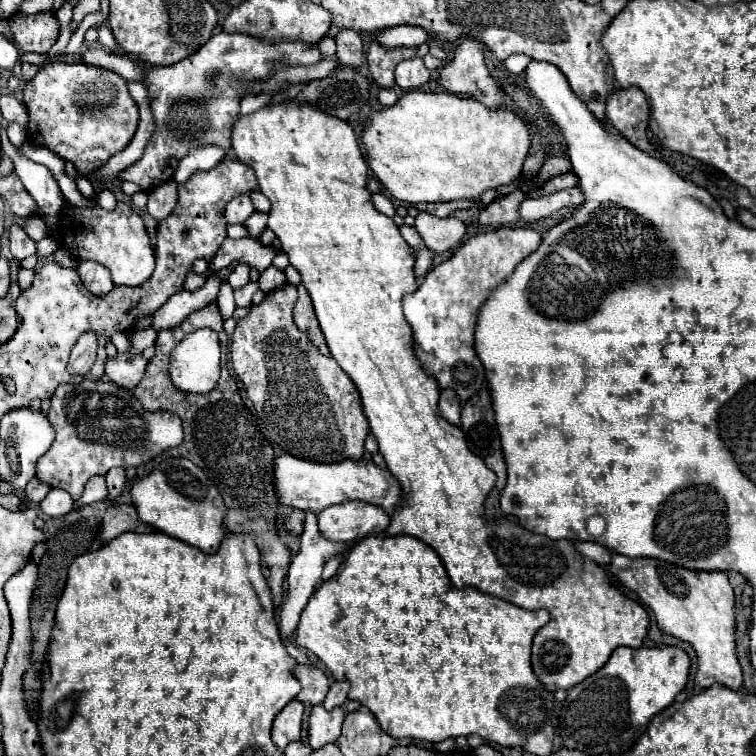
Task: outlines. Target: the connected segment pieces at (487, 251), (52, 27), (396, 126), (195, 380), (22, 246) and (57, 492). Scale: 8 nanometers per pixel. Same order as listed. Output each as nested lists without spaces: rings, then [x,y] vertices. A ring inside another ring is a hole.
[[[499,227],[499,229],[479,233],[471,239],[467,239],[447,261],[435,265],[425,275],[421,287],[413,295],[403,297],[405,319],[409,321],[409,325],[413,329],[415,353],[417,353],[423,369],[437,379],[439,387],[453,389],[463,401],[481,389],[481,385],[485,383],[485,369],[483,369],[481,359],[477,357],[475,343],[473,343],[479,309],[481,309],[483,301],[487,301],[489,291],[497,289],[497,285],[503,285],[507,281],[507,277],[513,273],[513,269],[525,257],[529,257],[533,251],[537,251],[539,245],[541,245],[541,235],[531,227]]]
[[[13,13],[11,19],[7,19],[9,23],[9,31],[13,35],[15,45],[21,51],[29,51],[29,53],[47,53],[51,49],[51,45],[57,41],[59,37],[59,21],[53,13],[35,13],[35,15],[27,15],[27,13]]]
[[[415,89],[403,93],[393,107],[371,113],[363,131],[363,143],[367,147],[373,175],[395,199],[409,203],[447,203],[457,199],[477,199],[487,189],[497,189],[519,179],[523,175],[521,167],[531,151],[531,133],[527,123],[511,109],[489,109],[473,97]]]
[[[211,329],[187,335],[171,355],[169,373],[177,389],[207,393],[219,379],[219,339]]]
[[[11,223],[11,227],[9,227],[9,241],[11,241],[11,255],[15,259],[21,261],[29,255],[37,255],[35,241],[31,241],[27,237],[27,233],[23,231],[23,227],[17,225],[17,223]]]
[[[51,489],[47,497],[39,503],[39,509],[49,517],[61,517],[73,509],[73,499],[63,489]]]

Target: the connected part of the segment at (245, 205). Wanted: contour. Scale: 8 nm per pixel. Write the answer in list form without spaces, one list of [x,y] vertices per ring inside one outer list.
[[[239,195],[233,201],[229,201],[229,205],[225,209],[225,221],[229,225],[233,225],[233,223],[245,223],[251,217],[253,211],[255,209],[253,209],[253,203],[251,203],[249,195]]]

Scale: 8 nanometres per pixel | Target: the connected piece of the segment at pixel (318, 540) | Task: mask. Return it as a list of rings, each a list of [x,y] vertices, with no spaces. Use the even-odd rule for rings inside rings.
[[[305,511],[305,529],[303,529],[303,535],[301,535],[301,549],[299,549],[299,553],[297,553],[297,555],[293,557],[293,561],[291,561],[291,567],[289,567],[289,573],[287,573],[289,591],[287,591],[285,601],[283,601],[281,607],[279,607],[279,633],[281,633],[281,641],[283,641],[285,649],[289,651],[289,655],[295,657],[297,663],[301,663],[301,665],[313,667],[309,655],[307,655],[301,647],[297,647],[295,643],[291,643],[291,635],[293,635],[297,623],[299,623],[299,615],[301,615],[303,607],[307,605],[309,597],[313,595],[315,587],[317,587],[319,581],[321,581],[319,577],[321,577],[321,573],[323,573],[325,561],[327,561],[329,557],[333,557],[333,553],[343,553],[343,549],[347,549],[347,547],[349,547],[347,543],[341,543],[341,545],[339,545],[339,543],[327,541],[327,539],[317,531],[317,515]]]

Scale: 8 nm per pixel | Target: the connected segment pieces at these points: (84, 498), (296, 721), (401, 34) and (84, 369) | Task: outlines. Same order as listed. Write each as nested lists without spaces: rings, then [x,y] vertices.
[[[97,475],[91,477],[85,485],[85,491],[79,499],[79,505],[91,505],[91,503],[99,503],[107,499],[107,485],[105,485],[105,475]]]
[[[297,699],[287,703],[285,709],[275,717],[271,739],[277,745],[277,749],[285,751],[289,743],[301,739],[301,719],[303,719],[303,703]]]
[[[399,25],[393,29],[385,29],[381,35],[375,37],[375,41],[385,47],[419,47],[427,41],[427,37],[429,35],[421,27],[413,29],[411,25]]]
[[[87,331],[85,335],[81,335],[75,343],[75,347],[71,349],[71,357],[69,357],[69,373],[73,377],[83,377],[89,373],[89,369],[93,367],[97,359],[97,333],[95,331]]]

